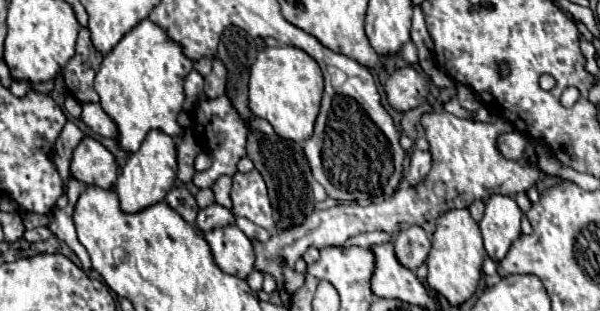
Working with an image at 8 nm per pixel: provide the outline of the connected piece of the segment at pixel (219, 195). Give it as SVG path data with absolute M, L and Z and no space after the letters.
M221 176L221 178L213 184L211 190L215 192L215 200L217 200L221 206L231 208L231 198L227 196L229 190L231 190L231 178L229 178L229 176Z

